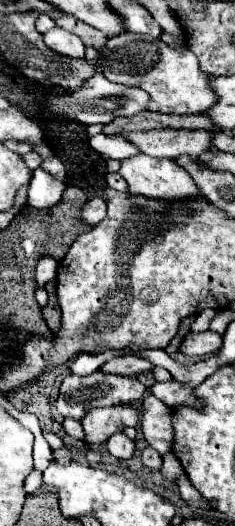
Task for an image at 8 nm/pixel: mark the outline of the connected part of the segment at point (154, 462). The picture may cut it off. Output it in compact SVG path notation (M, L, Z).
M148 445L148 447L142 451L142 461L144 461L144 465L150 467L150 469L160 469L160 465L162 465L162 455L160 455L152 445Z

